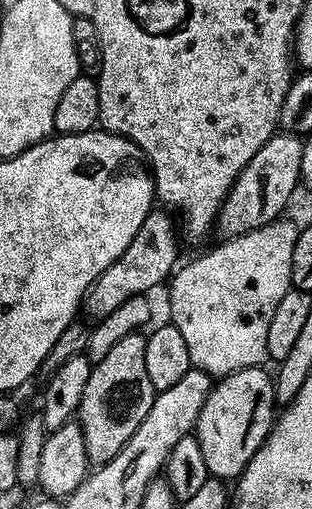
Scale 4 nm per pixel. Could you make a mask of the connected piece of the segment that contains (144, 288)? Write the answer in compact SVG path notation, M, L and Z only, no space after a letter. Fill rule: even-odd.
M150 211L147 219L143 219L143 227L135 231L135 239L131 239L131 247L95 279L89 288L83 302L84 312L89 312L93 319L100 319L111 315L115 307L127 303L127 299L152 294L156 285L164 286L170 280L171 274L178 268L177 241L179 242L179 229L174 218L168 212Z

